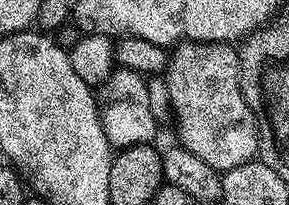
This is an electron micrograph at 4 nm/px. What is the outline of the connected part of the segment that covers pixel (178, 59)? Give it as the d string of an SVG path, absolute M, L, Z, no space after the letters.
M185 41L170 50L167 62L167 97L175 112L175 125L179 128L178 142L197 159L205 159L216 171L241 167L241 163L256 160L259 151L259 132L253 111L245 103L239 78L239 51L234 44L222 41Z

